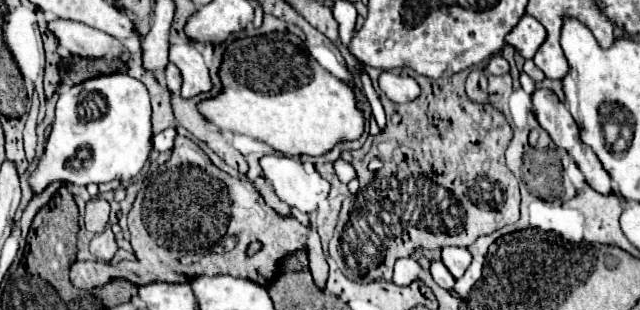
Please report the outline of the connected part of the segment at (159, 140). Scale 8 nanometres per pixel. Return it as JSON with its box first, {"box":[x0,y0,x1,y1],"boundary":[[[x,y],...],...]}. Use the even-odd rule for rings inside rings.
{"box":[150,129,174,151],"boundary":[[[164,129],[160,133],[154,133],[154,139],[150,139],[152,143],[152,151],[170,151],[172,149],[172,139],[174,139],[174,129]]]}

